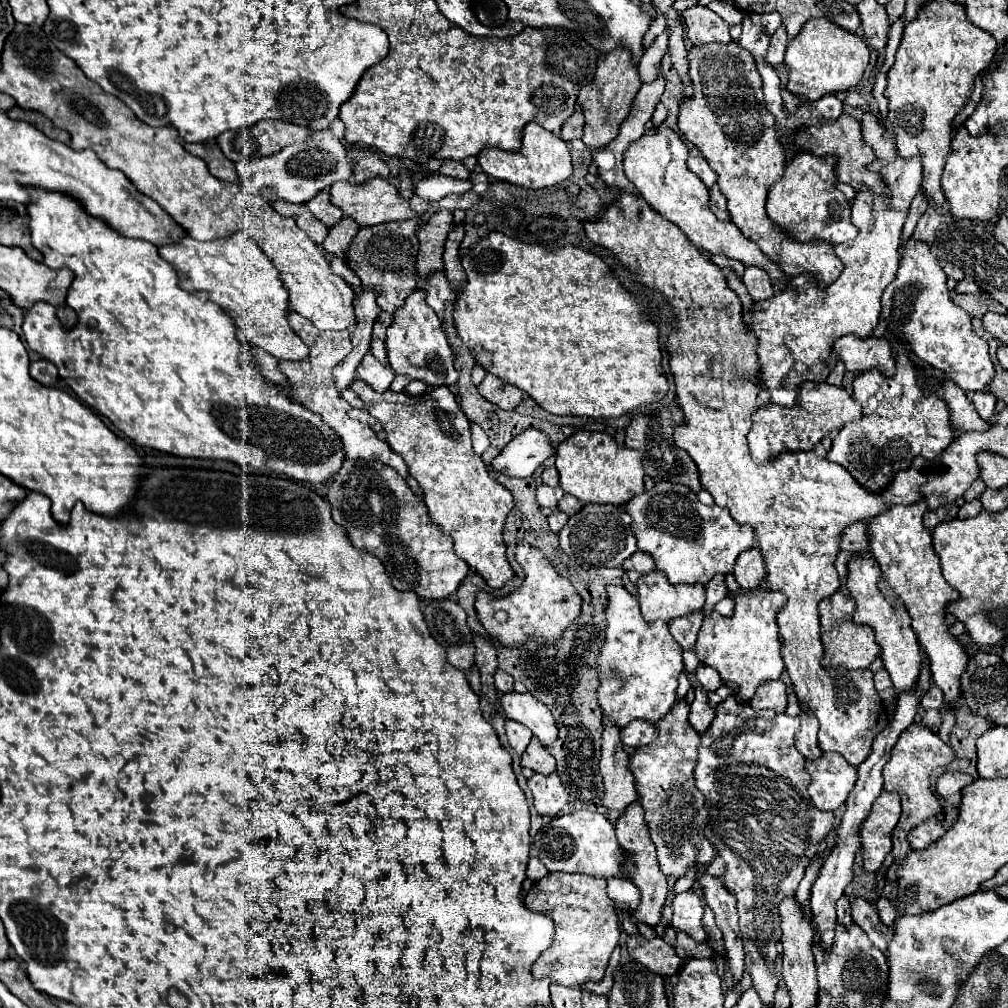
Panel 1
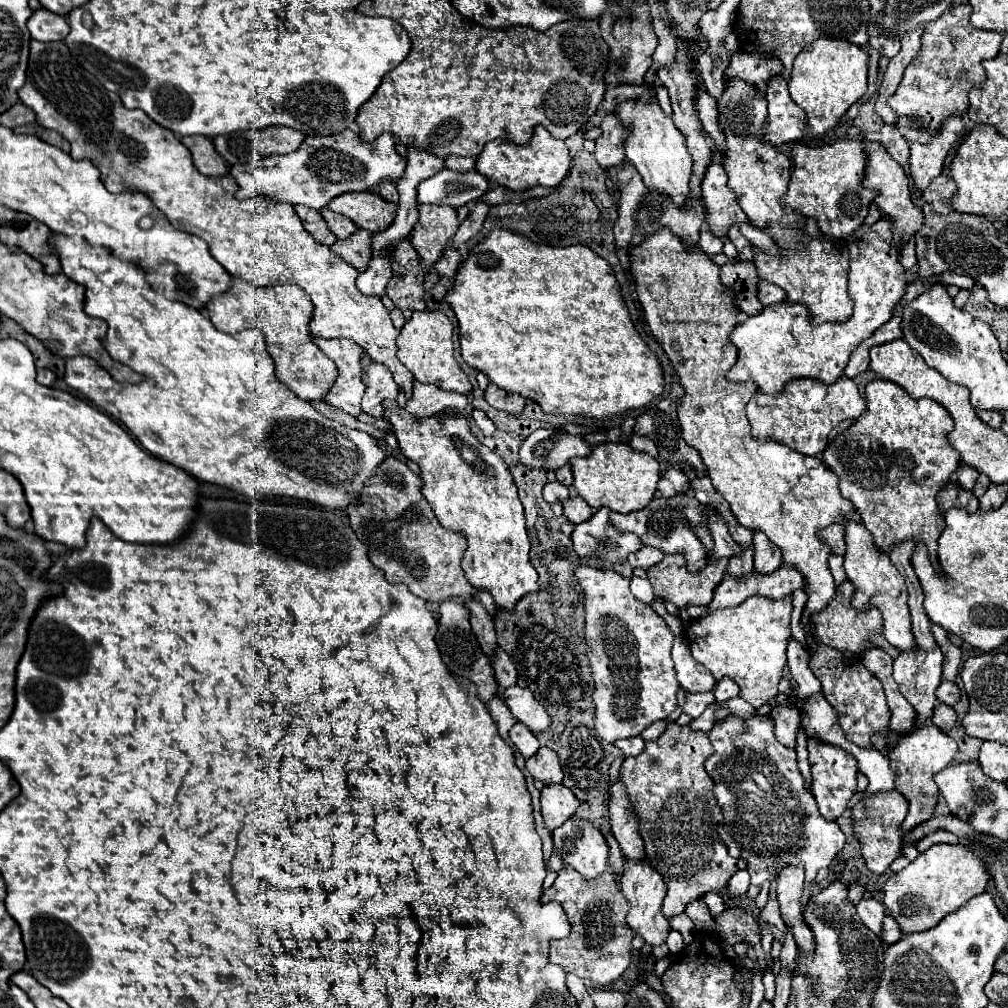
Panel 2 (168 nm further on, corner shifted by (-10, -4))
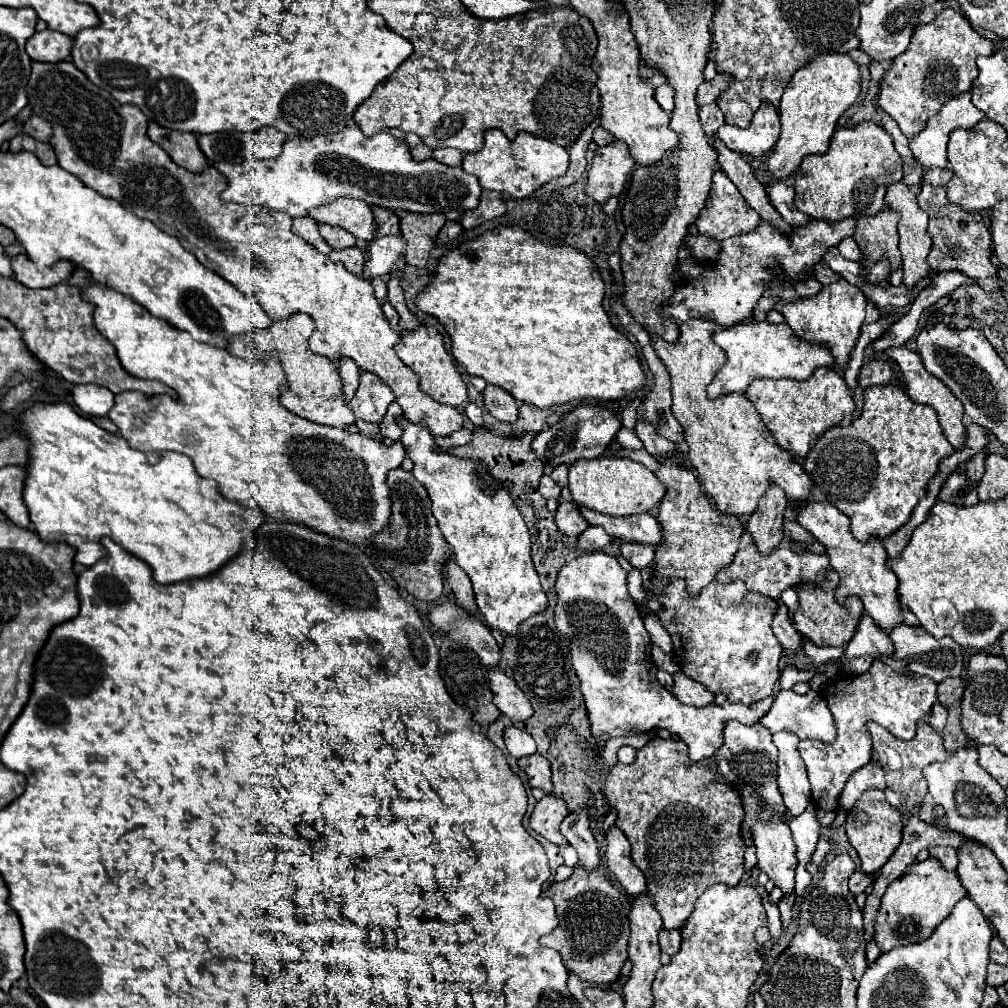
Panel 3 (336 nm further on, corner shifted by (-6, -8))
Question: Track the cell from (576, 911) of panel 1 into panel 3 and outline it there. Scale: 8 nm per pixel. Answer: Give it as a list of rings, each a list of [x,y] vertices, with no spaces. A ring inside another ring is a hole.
[[[574,867],[574,873],[560,883],[552,883],[544,895],[556,905],[558,927],[542,937],[542,945],[556,949],[568,971],[576,973],[582,981],[590,983],[612,983],[618,979],[624,961],[628,959],[628,937],[630,925],[626,909],[620,901],[620,891],[600,871],[584,871]]]

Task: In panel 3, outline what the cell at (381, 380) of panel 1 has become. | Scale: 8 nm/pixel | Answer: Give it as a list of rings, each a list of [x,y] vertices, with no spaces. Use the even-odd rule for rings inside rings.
[[[360,371],[360,387],[350,401],[350,407],[358,419],[364,419],[368,423],[380,423],[388,405],[394,401],[394,393],[378,381],[374,373]]]

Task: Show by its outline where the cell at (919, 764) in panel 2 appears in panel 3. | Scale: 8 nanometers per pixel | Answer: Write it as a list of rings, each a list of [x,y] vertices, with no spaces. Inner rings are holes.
[[[920,721],[918,729],[916,729],[916,737],[912,741],[902,741],[902,739],[896,739],[892,733],[888,733],[878,723],[868,723],[868,725],[870,725],[870,735],[874,739],[874,751],[878,753],[878,761],[882,765],[884,773],[886,773],[888,787],[892,791],[900,793],[902,801],[906,801],[910,795],[916,795],[918,799],[924,799],[928,791],[926,791],[926,781],[924,781],[922,769],[930,763],[948,759],[948,753],[944,749],[940,733],[936,733],[926,721]]]

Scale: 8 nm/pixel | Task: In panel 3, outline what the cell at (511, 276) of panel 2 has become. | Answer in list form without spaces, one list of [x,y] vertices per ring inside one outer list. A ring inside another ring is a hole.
[[[498,227],[478,239],[472,239],[468,243],[462,243],[458,249],[450,251],[444,255],[438,263],[438,271],[432,279],[432,283],[426,287],[416,297],[416,305],[420,311],[434,315],[448,331],[452,339],[452,355],[454,359],[464,367],[466,373],[482,377],[486,383],[498,385],[504,391],[512,393],[512,397],[520,403],[530,403],[536,405],[538,409],[548,409],[554,405],[562,405],[568,401],[596,401],[596,403],[606,403],[606,401],[618,401],[646,385],[646,373],[642,371],[638,351],[632,341],[628,341],[626,335],[622,335],[612,323],[608,313],[604,311],[602,305],[602,293],[604,293],[604,281],[598,273],[598,267],[592,263],[590,257],[580,253],[578,249],[568,249],[568,247],[548,247],[540,241],[536,241],[532,235],[524,233],[520,227]]]

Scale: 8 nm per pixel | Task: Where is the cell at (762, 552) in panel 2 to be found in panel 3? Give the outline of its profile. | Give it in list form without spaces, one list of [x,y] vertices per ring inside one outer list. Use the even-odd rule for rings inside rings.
[[[770,487],[758,503],[758,511],[750,515],[746,523],[746,531],[752,537],[758,553],[772,553],[772,549],[780,547],[784,537],[784,509],[786,497],[780,487]]]

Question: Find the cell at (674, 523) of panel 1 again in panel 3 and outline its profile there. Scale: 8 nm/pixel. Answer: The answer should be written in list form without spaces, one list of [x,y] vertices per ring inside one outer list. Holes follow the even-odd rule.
[[[580,507],[580,511],[590,525],[600,525],[612,537],[618,537],[622,541],[638,541],[642,545],[658,545],[660,539],[664,537],[658,517],[654,517],[650,513],[640,513],[640,515],[630,515],[630,517],[610,517],[610,515],[592,511],[588,507]]]

